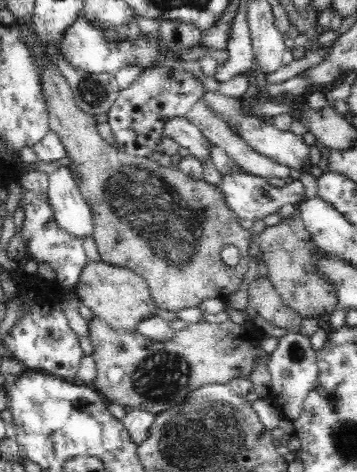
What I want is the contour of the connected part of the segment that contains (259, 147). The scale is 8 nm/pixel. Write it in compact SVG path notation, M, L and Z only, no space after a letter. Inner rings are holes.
M206 91L203 93L204 102L208 108L212 108L216 112L218 118L226 122L228 128L240 137L242 142L245 142L251 149L257 153L276 161L277 163L287 165L292 169L298 170L301 173L307 171L310 175L318 178L324 173L323 169L319 167L313 168L310 162L310 145L304 141L302 136L295 135L292 131L278 130L272 123L262 122L261 118L256 116L248 116L240 110L241 98L230 98L218 92Z

